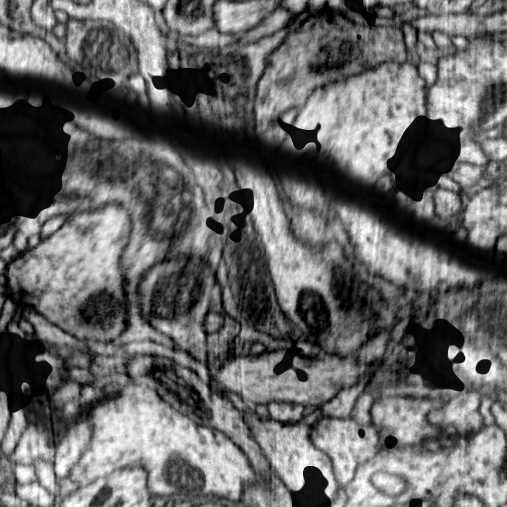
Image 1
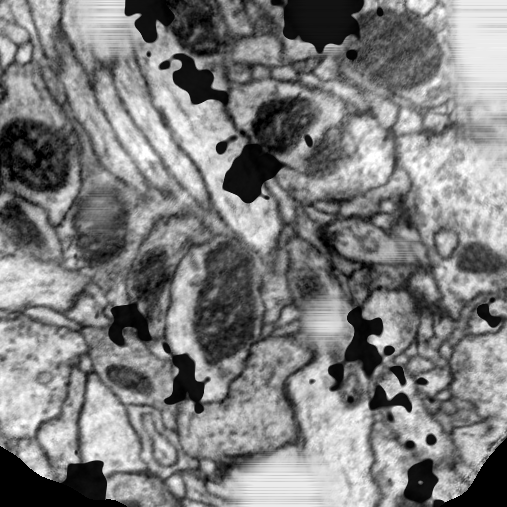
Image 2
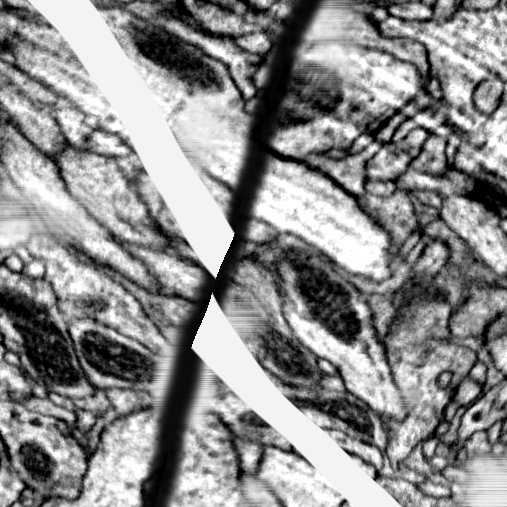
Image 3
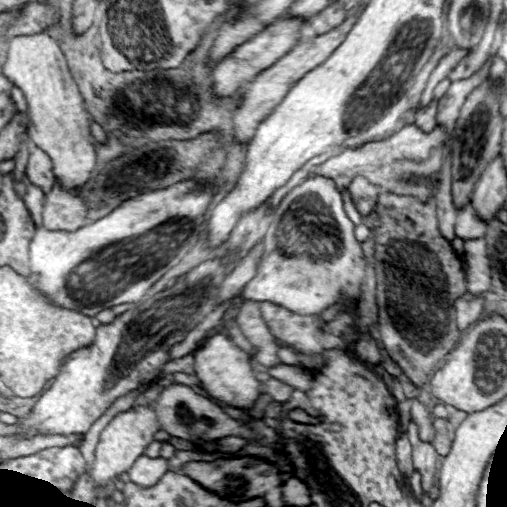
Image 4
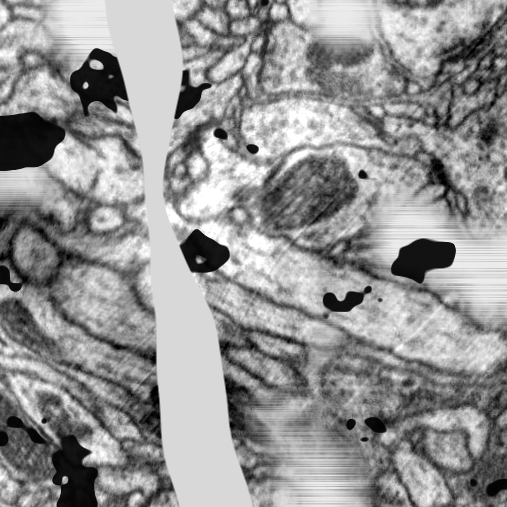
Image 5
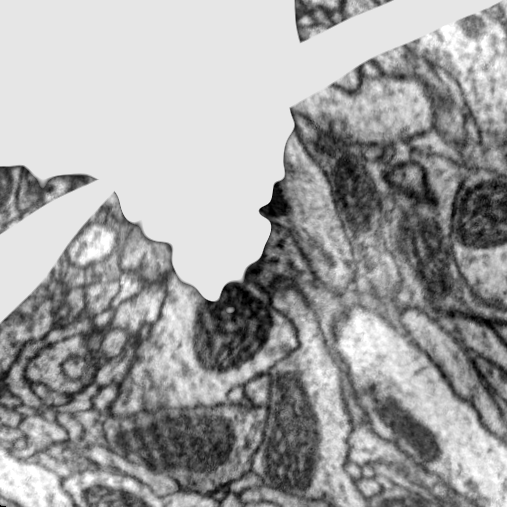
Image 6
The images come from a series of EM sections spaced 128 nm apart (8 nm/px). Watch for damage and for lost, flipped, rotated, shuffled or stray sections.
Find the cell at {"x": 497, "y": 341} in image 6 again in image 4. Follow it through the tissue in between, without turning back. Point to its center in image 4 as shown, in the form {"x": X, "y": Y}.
{"x": 256, "y": 54}

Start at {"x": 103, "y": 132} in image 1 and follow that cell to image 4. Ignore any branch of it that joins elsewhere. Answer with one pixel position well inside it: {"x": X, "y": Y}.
{"x": 260, "y": 95}

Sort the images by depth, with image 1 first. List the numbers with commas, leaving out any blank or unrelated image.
1, 6, 4, 2, 3, 5

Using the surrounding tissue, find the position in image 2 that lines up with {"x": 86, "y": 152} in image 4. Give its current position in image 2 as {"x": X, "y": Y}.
{"x": 109, "y": 281}

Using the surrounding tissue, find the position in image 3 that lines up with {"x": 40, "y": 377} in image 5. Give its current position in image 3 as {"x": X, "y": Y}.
{"x": 89, "y": 296}

